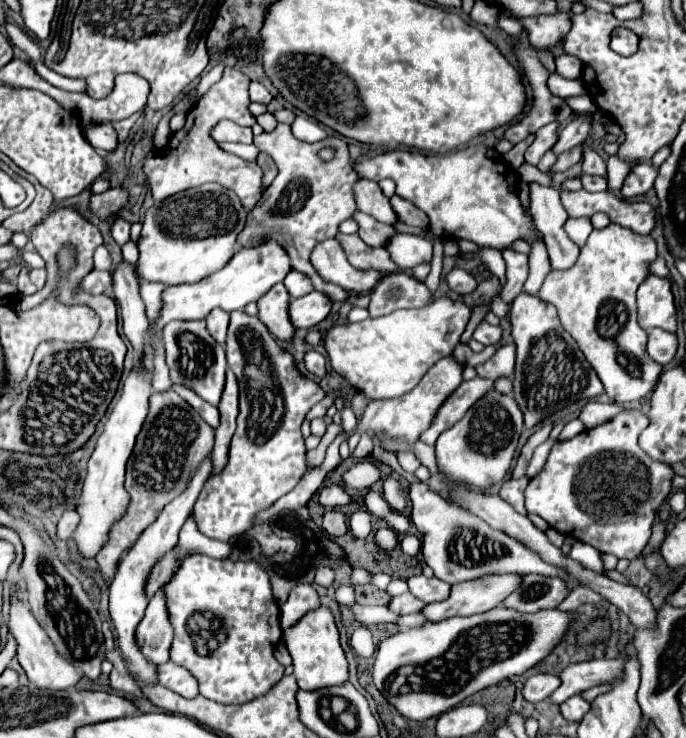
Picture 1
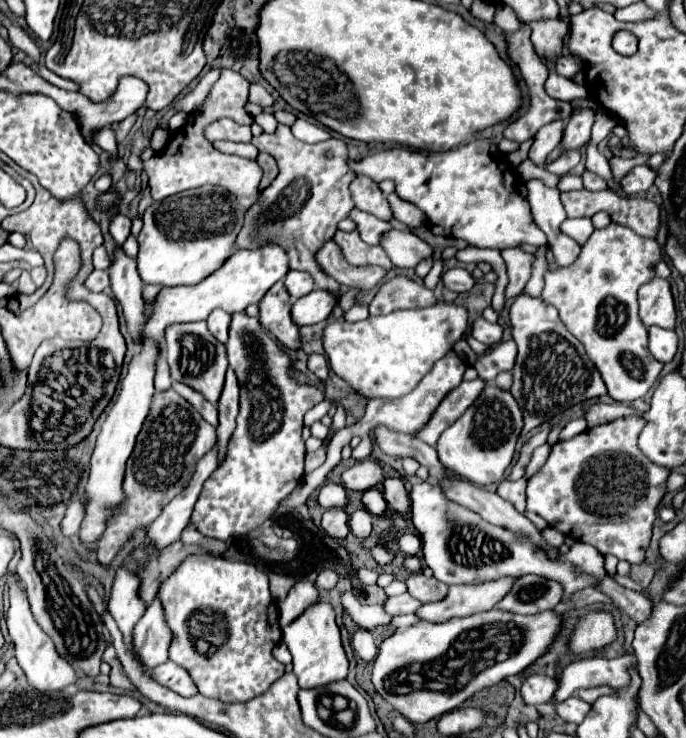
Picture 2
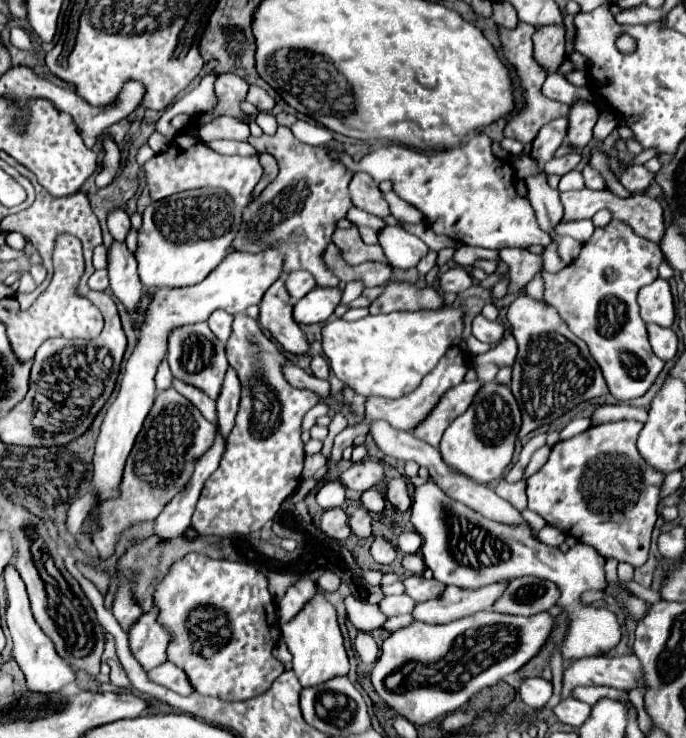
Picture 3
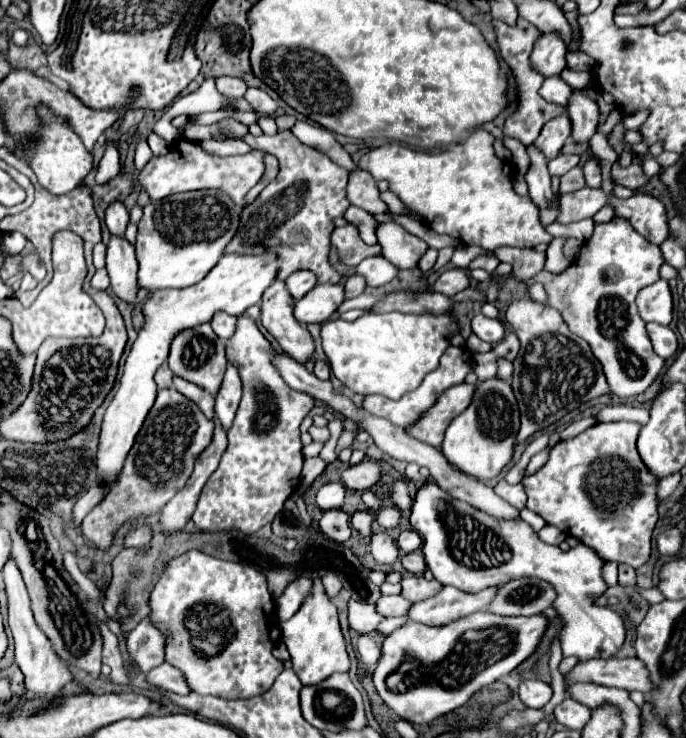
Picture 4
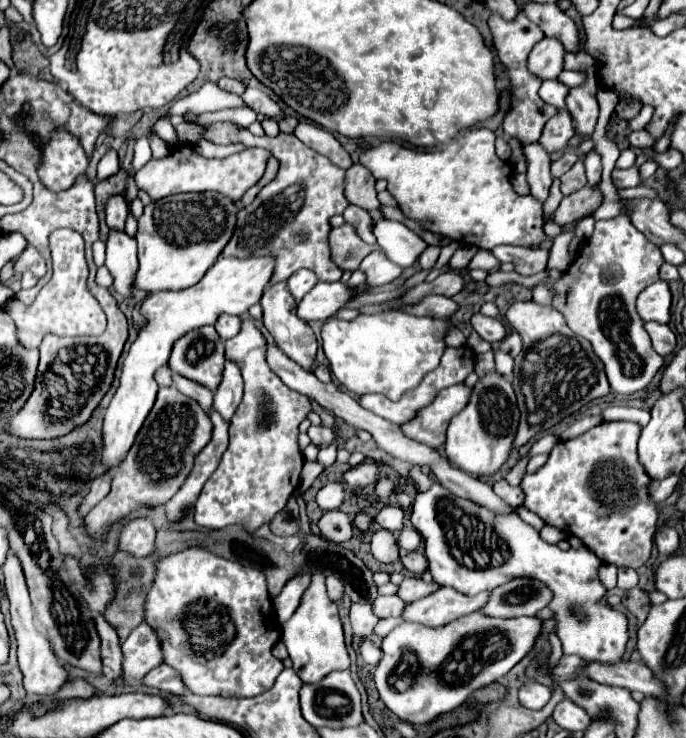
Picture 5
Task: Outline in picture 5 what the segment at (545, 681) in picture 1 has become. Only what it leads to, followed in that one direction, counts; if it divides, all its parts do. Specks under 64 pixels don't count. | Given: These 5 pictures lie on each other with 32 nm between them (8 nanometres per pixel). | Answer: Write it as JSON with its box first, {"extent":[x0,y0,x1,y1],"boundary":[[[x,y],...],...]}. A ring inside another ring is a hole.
{"extent":[518,680,552,710],"boundary":[[[528,680],[520,690],[518,690],[518,700],[524,708],[528,710],[540,710],[548,704],[552,692],[548,686],[542,686],[534,680]]]}

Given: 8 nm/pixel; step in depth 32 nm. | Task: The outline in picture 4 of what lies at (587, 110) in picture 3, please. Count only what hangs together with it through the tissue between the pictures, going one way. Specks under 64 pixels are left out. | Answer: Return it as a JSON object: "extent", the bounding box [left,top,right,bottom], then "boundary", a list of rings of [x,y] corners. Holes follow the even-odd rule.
{"extent":[568,80,598,144],"boundary":[[[592,80],[582,90],[572,90],[572,100],[568,100],[568,116],[572,120],[572,140],[582,144],[588,142],[596,132],[598,124],[598,104],[588,96],[586,90],[592,88]]]}

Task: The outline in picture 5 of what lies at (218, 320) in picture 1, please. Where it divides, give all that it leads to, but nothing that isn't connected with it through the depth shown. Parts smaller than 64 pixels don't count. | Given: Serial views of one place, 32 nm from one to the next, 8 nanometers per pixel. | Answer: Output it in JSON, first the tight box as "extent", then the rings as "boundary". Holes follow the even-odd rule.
{"extent":[214,314,242,340],"boundary":[[[224,314],[224,316],[218,318],[218,322],[216,322],[214,328],[218,330],[220,338],[226,340],[226,338],[232,338],[232,336],[236,336],[236,334],[240,332],[240,324],[242,324],[242,320],[240,320],[238,316],[228,316],[228,314]]]}

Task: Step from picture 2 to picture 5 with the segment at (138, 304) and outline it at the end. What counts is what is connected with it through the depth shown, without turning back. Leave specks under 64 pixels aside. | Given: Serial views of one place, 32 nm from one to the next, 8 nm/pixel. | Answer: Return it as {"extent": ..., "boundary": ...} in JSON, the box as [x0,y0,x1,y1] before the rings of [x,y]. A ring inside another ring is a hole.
{"extent":[106,230,136,296],"boundary":[[[110,230],[106,242],[106,266],[114,276],[114,288],[122,296],[130,294],[136,276],[136,240],[124,230]]]}

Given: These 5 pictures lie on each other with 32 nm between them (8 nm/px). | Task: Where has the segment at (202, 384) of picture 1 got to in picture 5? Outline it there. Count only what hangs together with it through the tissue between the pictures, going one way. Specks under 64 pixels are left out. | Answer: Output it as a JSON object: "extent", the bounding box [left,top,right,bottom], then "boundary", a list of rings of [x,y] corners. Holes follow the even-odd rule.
{"extent":[170,326,224,390],"boundary":[[[204,326],[182,336],[172,348],[170,368],[216,390],[224,370],[224,342],[214,326]]]}

